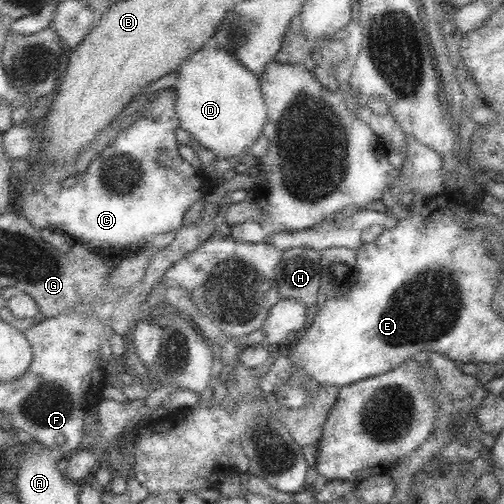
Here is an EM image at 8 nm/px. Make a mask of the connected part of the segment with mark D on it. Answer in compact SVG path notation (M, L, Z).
M206 46L180 66L176 82L176 116L193 141L223 158L238 159L260 138L268 111L259 78L223 50Z

